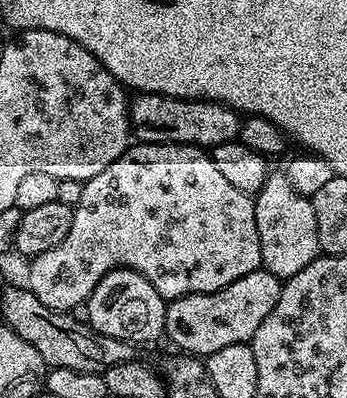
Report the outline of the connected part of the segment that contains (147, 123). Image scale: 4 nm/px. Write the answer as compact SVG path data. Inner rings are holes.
M142 92L131 97L128 106L128 120L132 123L132 135L141 144L180 144L211 150L218 145L239 137L242 123L239 113L212 101L178 100L170 96L159 96L153 92Z

